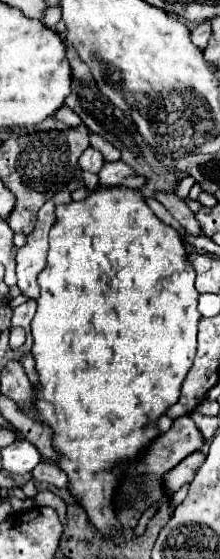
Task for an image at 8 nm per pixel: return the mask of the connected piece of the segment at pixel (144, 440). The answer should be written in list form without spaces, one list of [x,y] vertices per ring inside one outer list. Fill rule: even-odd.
[[[113,186],[113,188],[99,188],[91,192],[81,202],[71,202],[67,206],[57,206],[57,224],[49,232],[49,258],[45,270],[39,274],[37,280],[41,288],[41,296],[37,300],[37,314],[31,322],[31,334],[33,334],[33,348],[31,354],[35,358],[35,370],[39,376],[39,386],[35,388],[33,408],[39,414],[39,418],[51,426],[53,430],[53,448],[59,452],[57,466],[67,474],[67,490],[77,500],[83,510],[89,512],[89,522],[93,522],[95,530],[105,534],[115,534],[121,530],[117,526],[117,516],[113,514],[113,490],[117,490],[117,478],[121,474],[115,474],[115,470],[121,470],[123,466],[131,466],[141,458],[141,454],[149,448],[149,442],[161,434],[157,430],[157,420],[165,414],[169,406],[173,406],[179,400],[181,384],[193,364],[195,346],[197,346],[197,322],[201,318],[197,310],[199,292],[195,290],[195,270],[187,260],[185,246],[181,242],[181,236],[171,226],[163,224],[151,208],[145,204],[143,196],[131,188],[125,186]]]

